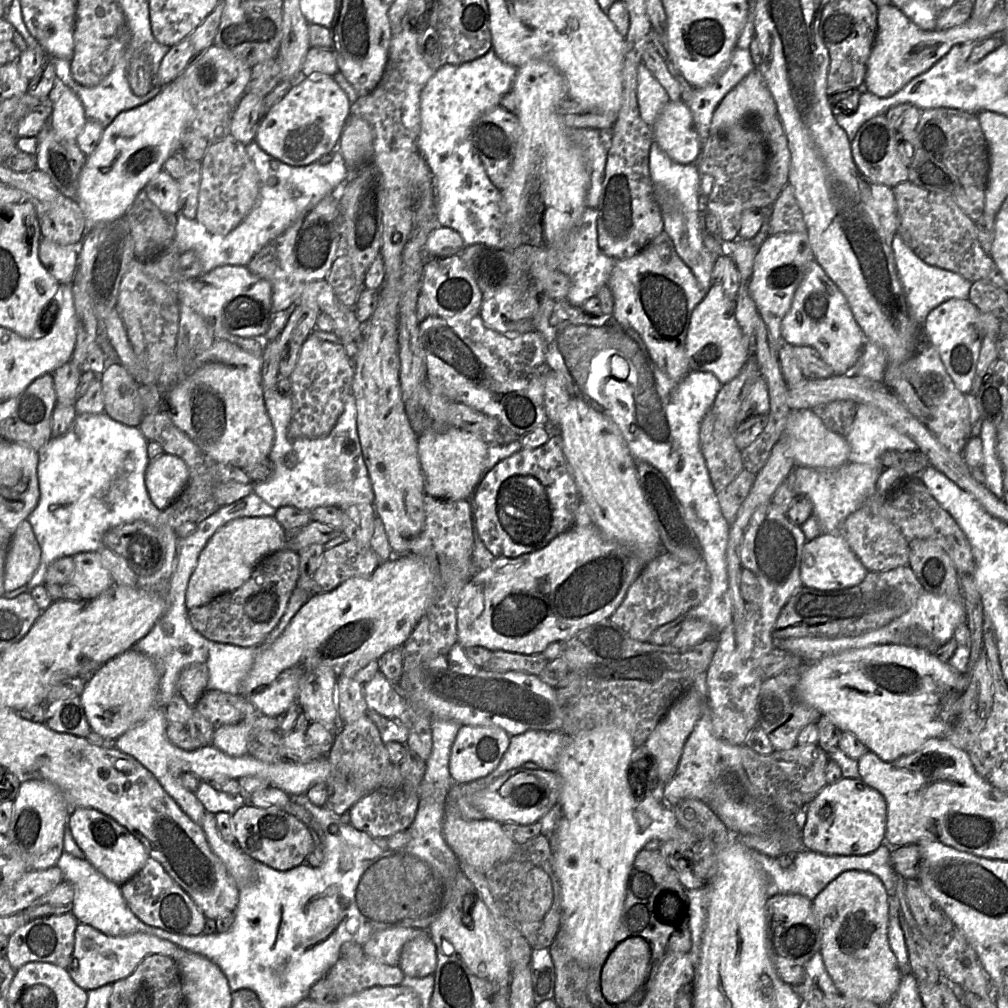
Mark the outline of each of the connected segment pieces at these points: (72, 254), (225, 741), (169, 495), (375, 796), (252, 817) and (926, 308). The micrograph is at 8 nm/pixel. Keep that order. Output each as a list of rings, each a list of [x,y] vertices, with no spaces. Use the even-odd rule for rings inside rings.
[[[42,237],[39,259],[45,269],[60,283],[71,283],[77,270],[79,245],[59,245]]]
[[[258,714],[257,717],[243,718],[241,721],[214,729],[211,745],[229,756],[241,757],[248,754],[248,736],[254,727],[278,731],[276,717]]]
[[[163,453],[151,460],[145,473],[145,484],[155,506],[163,510],[181,494],[189,480],[189,468],[178,456]]]
[[[407,784],[403,787],[380,787],[355,803],[348,815],[350,824],[373,839],[388,838],[406,831],[414,822],[419,803],[418,793]]]
[[[243,804],[232,814],[231,823],[235,844],[255,861],[275,870],[286,871],[299,866],[307,860],[315,846],[308,826],[280,808]]]
[[[896,233],[892,240],[896,267],[901,280],[911,315],[923,325],[928,313],[940,303],[951,298],[968,299],[971,281],[958,273],[929,265],[922,261]]]

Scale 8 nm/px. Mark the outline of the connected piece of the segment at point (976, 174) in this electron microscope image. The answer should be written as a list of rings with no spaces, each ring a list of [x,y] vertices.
[[[945,107],[925,109],[921,111],[915,132],[908,180],[920,187],[949,194],[968,217],[978,220],[984,212],[989,154],[977,114]]]

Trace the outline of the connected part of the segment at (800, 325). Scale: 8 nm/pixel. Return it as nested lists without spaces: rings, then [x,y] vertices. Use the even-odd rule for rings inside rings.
[[[816,260],[810,262],[805,276],[794,294],[791,308],[782,320],[781,334],[783,342],[810,346],[817,350],[823,360],[831,366],[835,376],[846,374],[858,362],[867,341],[846,297]]]

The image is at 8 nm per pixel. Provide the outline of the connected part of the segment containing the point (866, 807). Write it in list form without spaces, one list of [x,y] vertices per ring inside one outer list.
[[[842,777],[838,782],[826,784],[815,797],[806,805],[806,821],[802,829],[801,842],[805,850],[825,854],[825,855],[845,855],[845,856],[861,856],[874,852],[885,842],[887,806],[883,795],[876,789],[868,786],[859,778]]]

